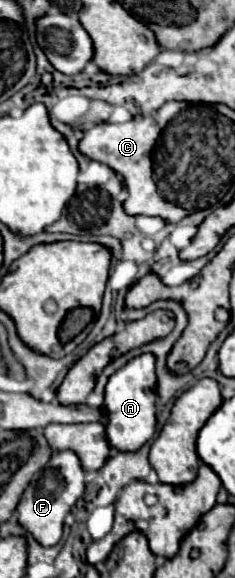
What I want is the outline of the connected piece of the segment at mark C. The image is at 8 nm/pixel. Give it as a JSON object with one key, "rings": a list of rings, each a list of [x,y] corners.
{"rings":[[[169,101],[151,117],[135,117],[127,123],[99,123],[85,131],[79,143],[81,153],[93,161],[109,165],[113,171],[125,177],[129,197],[123,207],[129,215],[153,215],[165,219],[167,223],[179,223],[183,217],[187,217],[187,209],[179,209],[179,205],[171,205],[171,201],[163,201],[163,197],[159,197],[159,189],[155,189],[155,177],[151,177],[155,145],[159,145],[163,129],[167,129],[167,125],[175,121],[175,117],[183,117],[183,109],[187,109],[187,101]]]}

